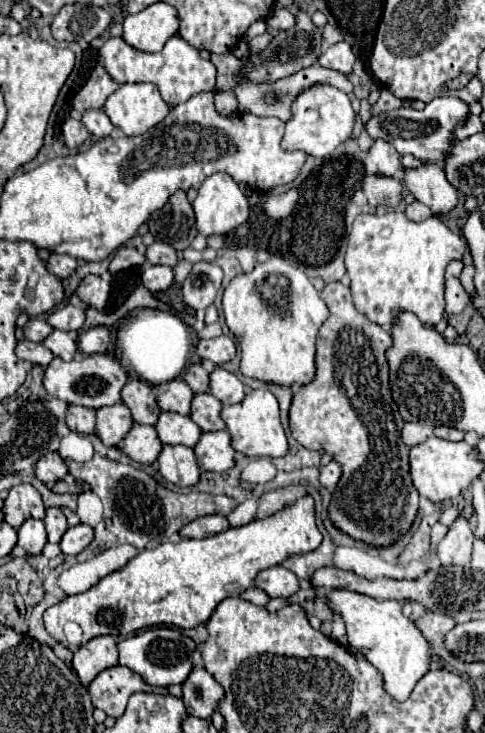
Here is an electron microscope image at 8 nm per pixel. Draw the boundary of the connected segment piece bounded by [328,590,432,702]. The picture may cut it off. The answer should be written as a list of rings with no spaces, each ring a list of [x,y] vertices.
[[[334,590],[328,594],[332,610],[338,610],[344,624],[348,646],[362,652],[364,658],[382,674],[384,690],[396,700],[404,702],[414,690],[416,682],[430,670],[432,646],[416,628],[416,624],[402,614],[402,606],[396,600],[374,600],[348,590]]]

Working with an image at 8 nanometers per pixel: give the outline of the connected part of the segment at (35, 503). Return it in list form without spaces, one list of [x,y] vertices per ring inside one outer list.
[[[20,484],[20,486],[14,486],[8,494],[8,498],[4,500],[4,514],[6,514],[4,520],[12,528],[18,530],[26,518],[42,520],[46,516],[46,508],[44,508],[42,498],[34,486]]]

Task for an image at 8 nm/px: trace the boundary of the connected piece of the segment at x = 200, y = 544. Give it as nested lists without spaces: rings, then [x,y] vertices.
[[[306,494],[280,512],[262,520],[252,520],[240,528],[228,528],[202,540],[180,538],[176,542],[162,542],[156,548],[144,548],[128,560],[124,568],[104,576],[96,588],[68,596],[64,602],[48,608],[44,612],[44,624],[64,646],[70,646],[64,638],[66,622],[76,622],[82,628],[80,644],[96,636],[128,638],[152,626],[176,626],[180,630],[196,628],[210,620],[222,600],[256,588],[254,582],[260,570],[278,566],[290,556],[312,552],[320,544],[322,534],[316,526],[314,498]]]

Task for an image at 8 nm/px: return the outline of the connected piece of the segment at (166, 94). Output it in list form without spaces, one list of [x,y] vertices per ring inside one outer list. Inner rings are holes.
[[[172,36],[166,42],[166,46],[162,48],[162,52],[156,52],[156,54],[134,50],[122,38],[108,38],[104,42],[104,46],[100,48],[100,56],[104,58],[104,66],[106,66],[108,74],[118,84],[126,84],[126,82],[150,82],[150,84],[156,84],[160,94],[162,94],[162,98],[164,98],[164,102],[170,108],[174,108],[176,104],[188,100],[190,96],[194,96],[198,92],[214,90],[214,82],[216,82],[214,64],[210,60],[200,58],[198,50],[192,48],[180,36]]]

